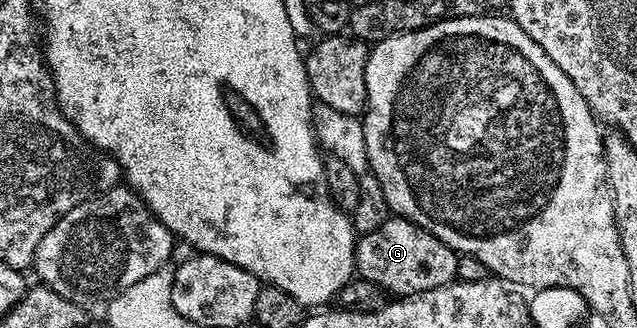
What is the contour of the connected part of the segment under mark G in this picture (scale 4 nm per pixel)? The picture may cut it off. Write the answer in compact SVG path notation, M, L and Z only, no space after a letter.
M396 215L381 223L377 229L363 234L354 245L354 269L363 280L374 283L385 294L396 299L406 297L418 297L431 289L437 289L443 285L453 284L456 276L456 253L446 243L442 243L434 235L430 235L424 229L419 229L413 221L405 221L403 217Z

